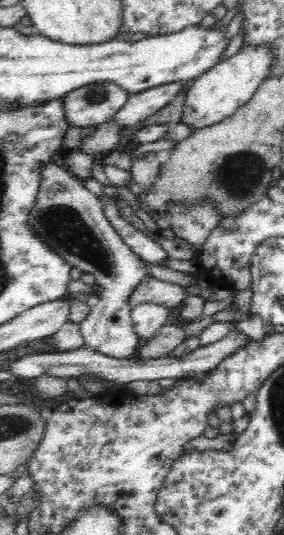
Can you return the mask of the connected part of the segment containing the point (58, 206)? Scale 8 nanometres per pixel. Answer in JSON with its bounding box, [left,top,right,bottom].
[28,162,149,358]

